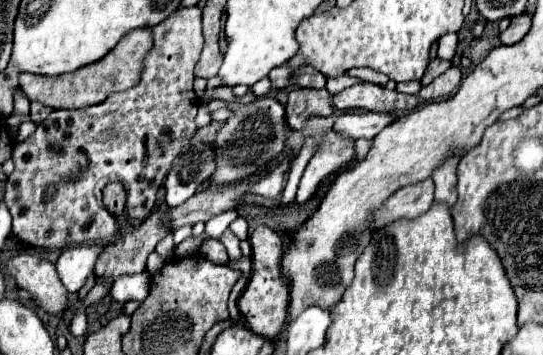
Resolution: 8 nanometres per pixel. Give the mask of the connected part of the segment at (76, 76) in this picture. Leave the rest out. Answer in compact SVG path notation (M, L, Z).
M133 29L129 31L103 59L83 65L71 73L63 73L59 77L35 75L35 73L19 73L19 85L29 101L37 101L51 109L83 109L89 105L101 103L113 91L125 91L129 85L137 83L141 75L141 61L145 53L151 49L151 29Z

